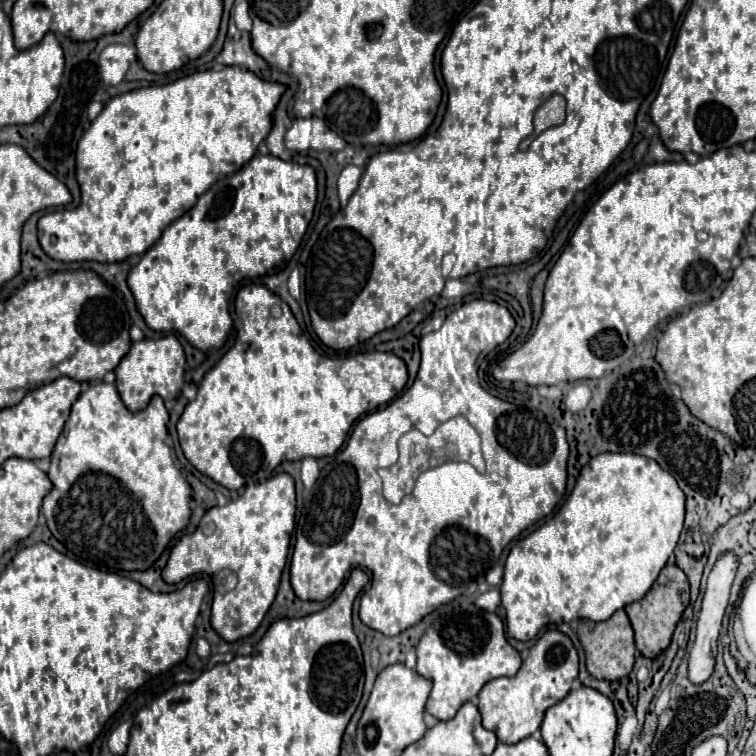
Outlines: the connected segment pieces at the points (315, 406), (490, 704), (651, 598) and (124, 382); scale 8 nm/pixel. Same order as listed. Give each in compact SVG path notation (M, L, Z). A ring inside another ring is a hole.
M246 284L238 290L236 294L236 300L234 300L234 312L236 312L236 318L238 318L238 328L236 328L236 340L232 344L232 348L218 360L216 366L212 366L206 376L202 378L200 386L198 386L198 394L192 402L186 404L176 428L178 428L178 440L180 440L180 446L182 446L182 452L186 456L186 460L198 468L202 474L210 476L212 480L216 480L218 484L230 488L230 490L238 490L242 486L248 486L252 482L260 482L264 478L270 478L270 474L274 472L274 468L284 462L284 460L302 460L302 458L308 458L308 456L314 456L314 458L322 458L322 456L332 456L338 452L338 448L344 444L352 424L366 412L374 412L378 410L380 406L388 404L390 400L394 400L406 386L406 380L408 380L408 374L406 374L406 364L404 360L400 360L396 354L392 352L365 352L358 353L347 357L335 357L330 358L325 355L319 354L312 346L310 342L306 340L306 336L302 334L290 306L286 302L280 300L280 296L276 296L274 292L270 292L266 286L262 284ZM278 306L280 308L280 316L272 316L272 308Z
M546 630L536 644L530 648L528 658L522 662L520 670L506 678L494 678L484 684L478 694L478 710L482 714L482 726L492 730L500 742L516 744L540 730L544 712L558 704L568 692L578 676L578 652L572 640L558 632Z
M674 564L674 566L664 566L660 576L656 578L656 582L652 584L652 588L646 592L646 596L638 602L628 604L624 610L632 622L634 628L634 638L636 638L636 648L642 656L646 658L656 658L664 648L668 648L672 632L684 612L684 608L688 606L688 578L686 574Z
M166 334L158 340L144 338L140 342L132 342L128 354L116 366L116 388L130 410L142 410L150 402L152 394L160 394L164 400L176 398L184 384L184 368L184 350L174 334Z

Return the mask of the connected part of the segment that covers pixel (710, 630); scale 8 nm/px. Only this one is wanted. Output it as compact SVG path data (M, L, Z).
M724 552L716 560L716 564L714 564L710 576L708 576L708 584L706 584L706 592L704 592L704 600L702 600L702 610L698 614L696 640L694 640L694 646L690 650L690 660L688 660L688 676L694 684L700 684L700 682L708 680L710 674L712 674L712 666L714 666L716 652L718 652L718 632L720 632L720 626L722 626L722 618L724 618L726 604L728 604L730 586L732 586L736 568L738 568L736 554L734 552Z

